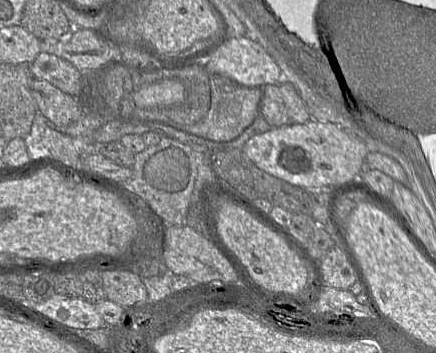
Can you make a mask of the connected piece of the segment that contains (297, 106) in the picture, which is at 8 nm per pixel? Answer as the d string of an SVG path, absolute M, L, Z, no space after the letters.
M288 83L265 86L260 117L272 128L304 124L312 120L296 89Z

